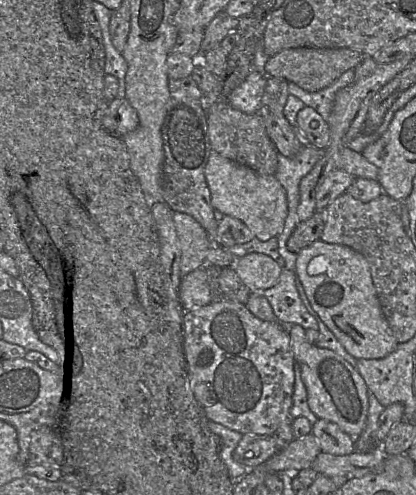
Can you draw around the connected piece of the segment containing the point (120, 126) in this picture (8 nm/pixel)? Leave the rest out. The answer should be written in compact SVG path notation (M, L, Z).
M116 97L109 102L103 117L105 130L115 136L124 136L135 130L138 124L138 114L125 97Z

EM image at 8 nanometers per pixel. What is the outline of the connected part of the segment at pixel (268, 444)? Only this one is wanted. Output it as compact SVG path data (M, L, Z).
M243 434L233 452L233 458L248 469L255 468L279 451L274 435Z

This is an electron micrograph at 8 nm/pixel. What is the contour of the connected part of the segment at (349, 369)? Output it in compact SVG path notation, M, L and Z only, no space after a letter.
M289 325L288 332L295 362L301 369L310 409L318 418L337 424L341 430L356 438L364 430L369 412L368 387L364 379L358 370L340 355L309 342L302 326Z

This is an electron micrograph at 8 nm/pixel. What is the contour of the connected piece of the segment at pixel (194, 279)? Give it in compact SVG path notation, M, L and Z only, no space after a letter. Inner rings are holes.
M206 266L199 267L182 277L179 297L185 311L207 305L214 300Z

